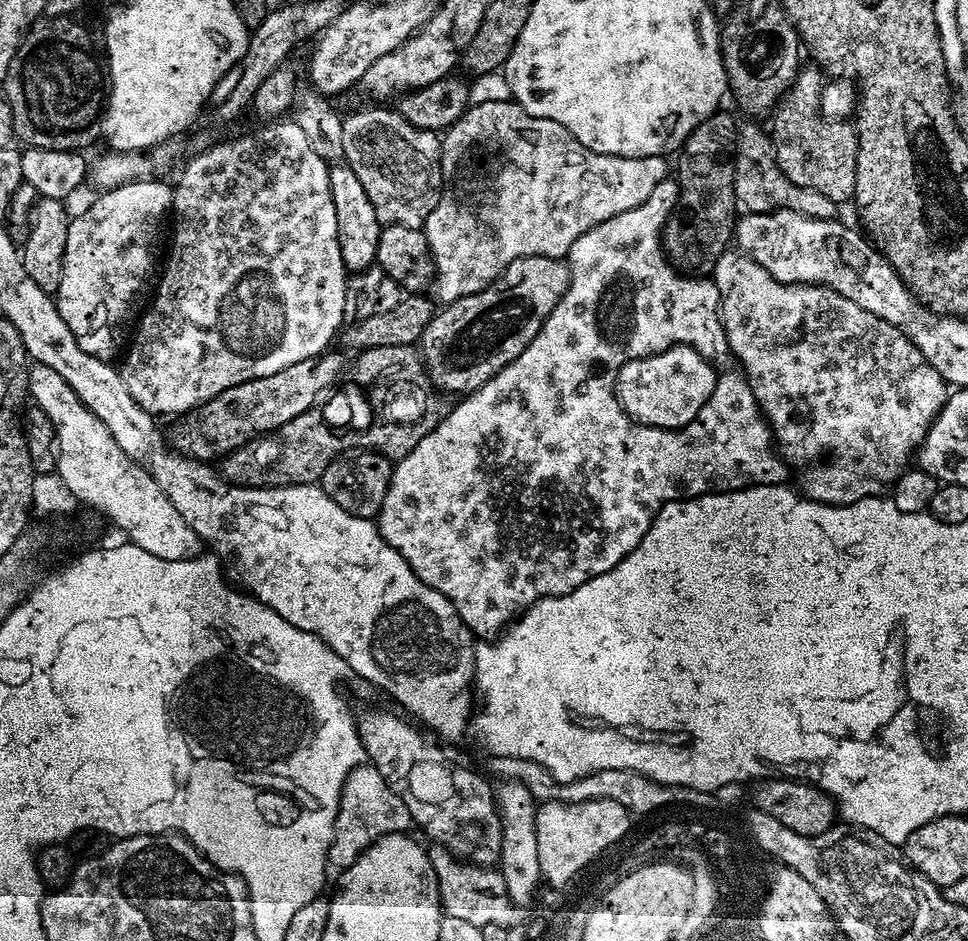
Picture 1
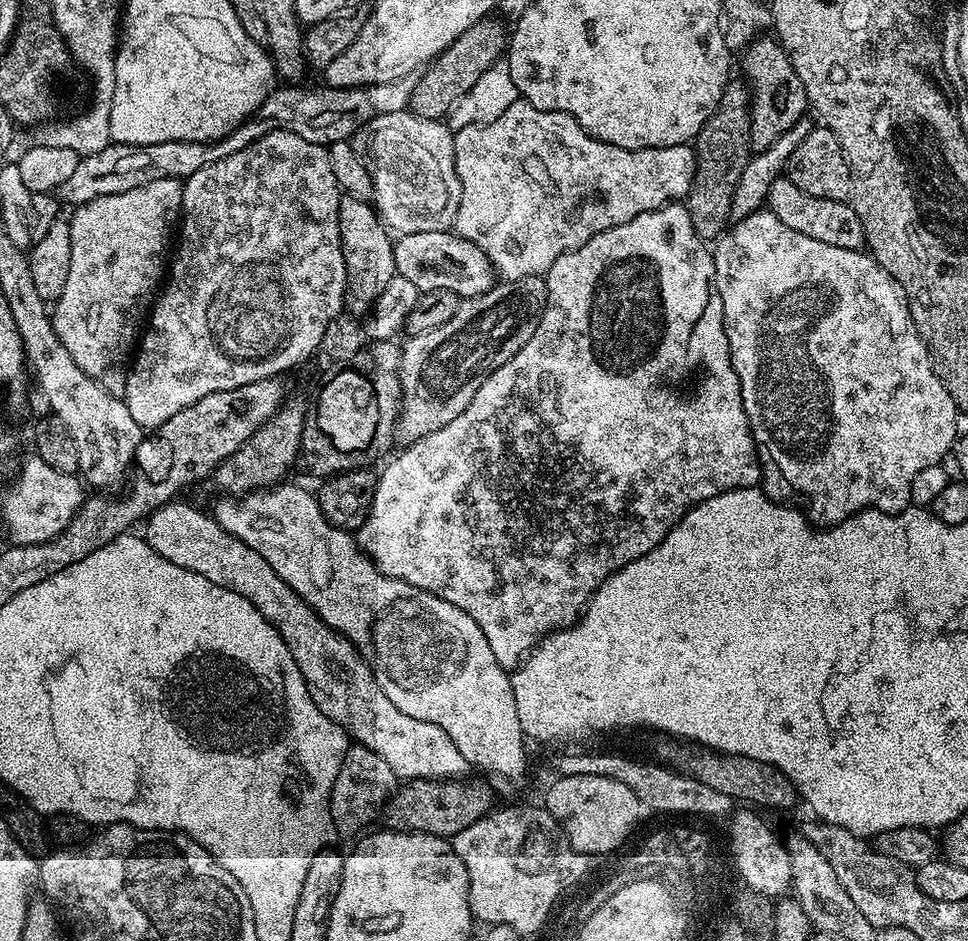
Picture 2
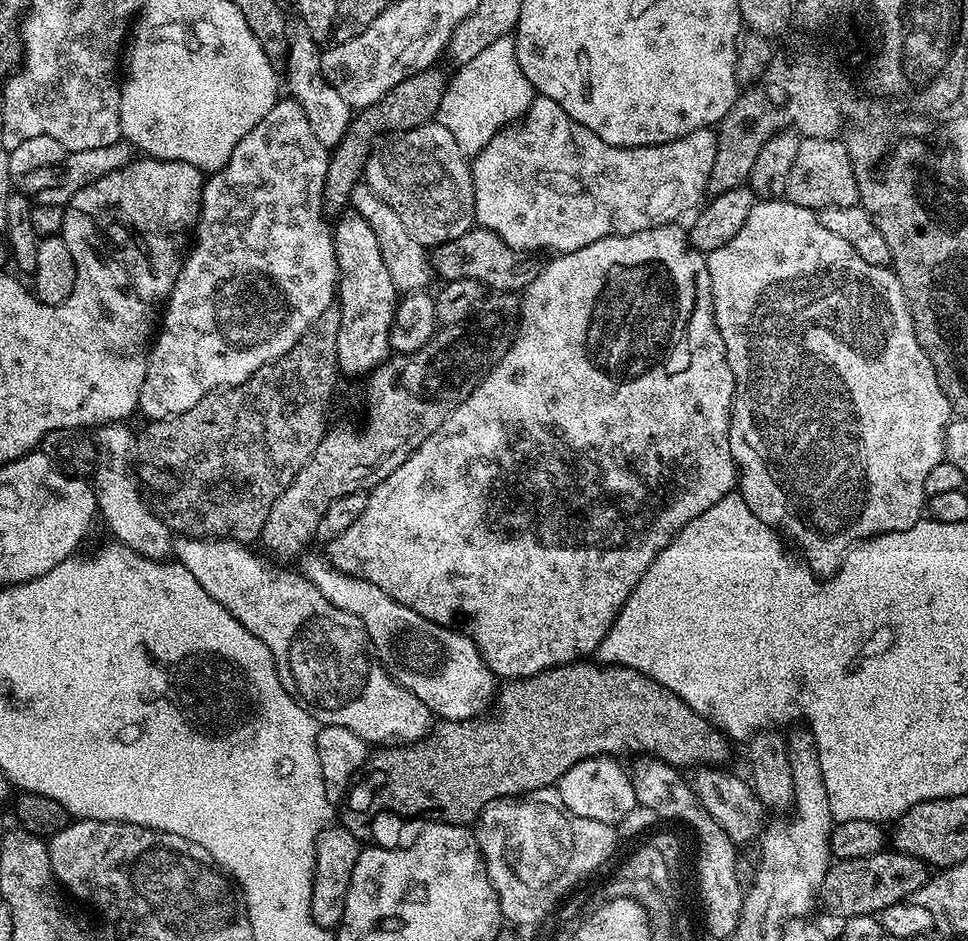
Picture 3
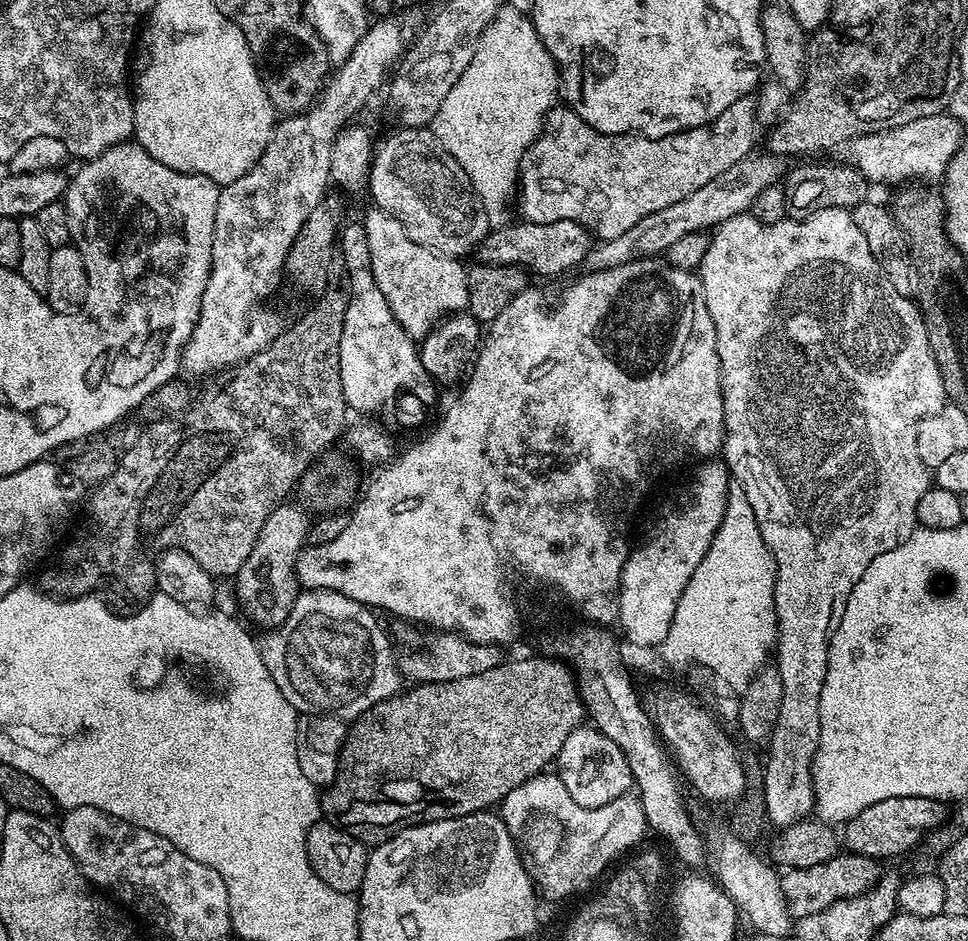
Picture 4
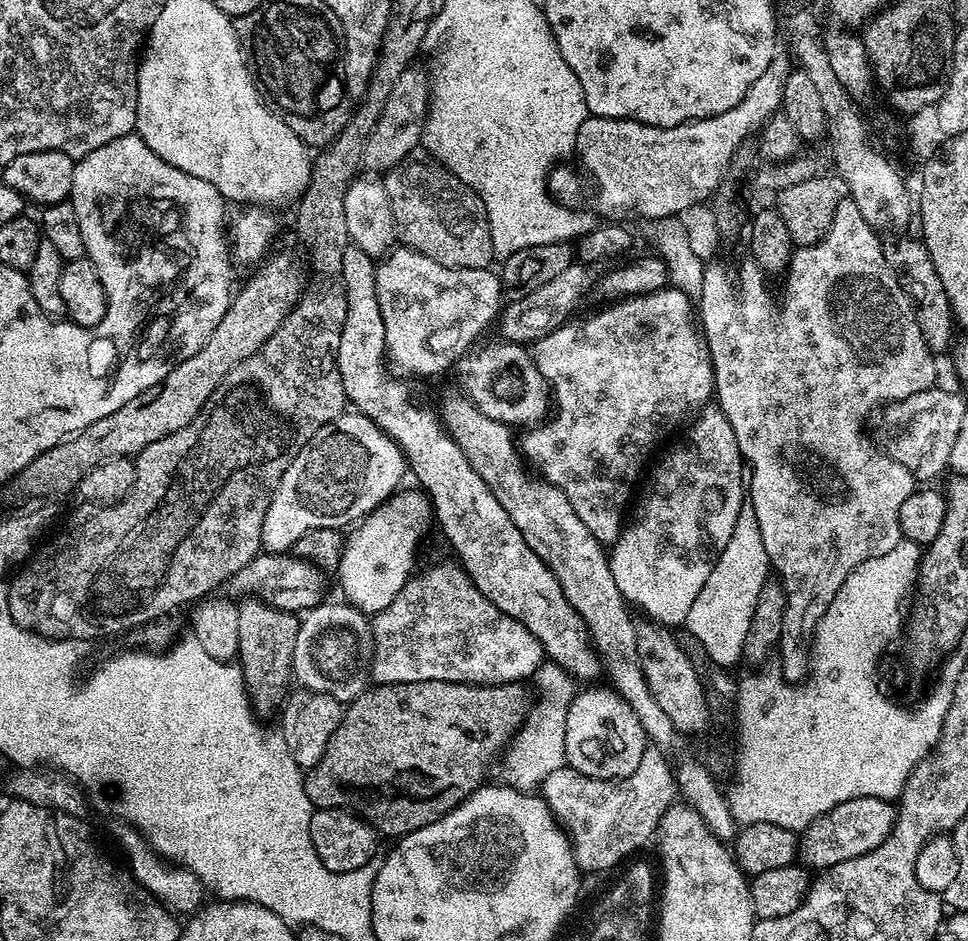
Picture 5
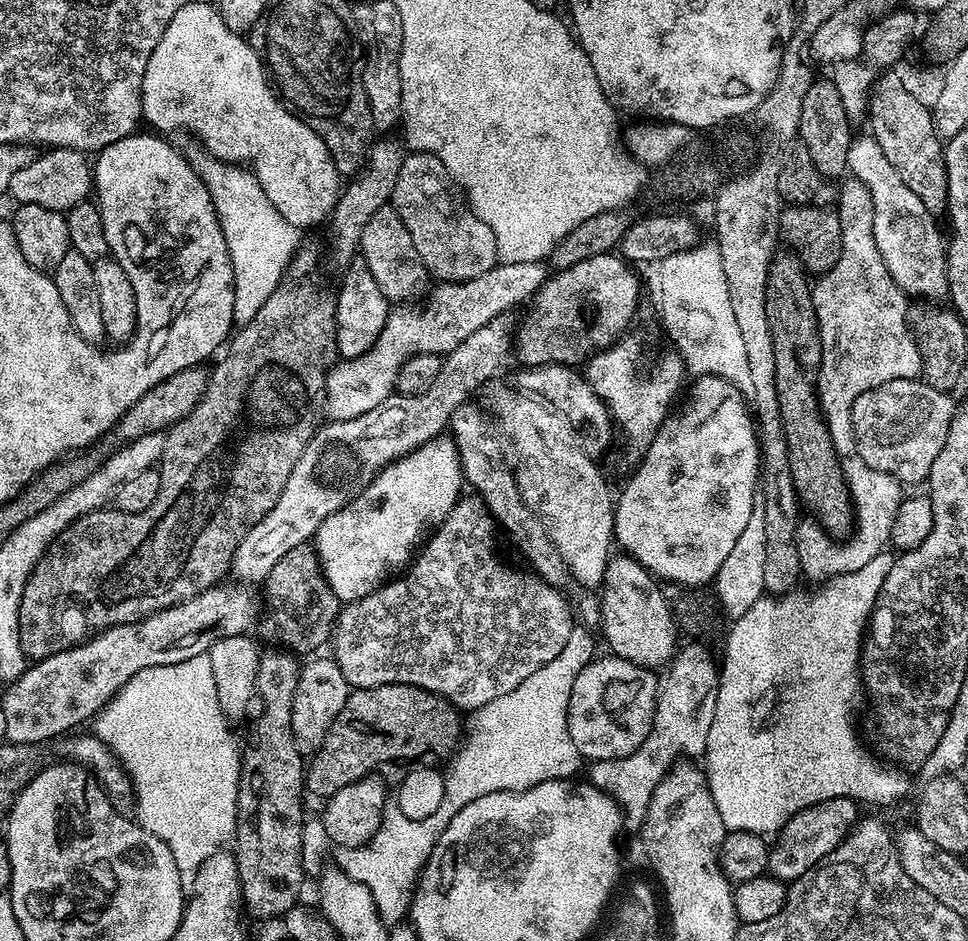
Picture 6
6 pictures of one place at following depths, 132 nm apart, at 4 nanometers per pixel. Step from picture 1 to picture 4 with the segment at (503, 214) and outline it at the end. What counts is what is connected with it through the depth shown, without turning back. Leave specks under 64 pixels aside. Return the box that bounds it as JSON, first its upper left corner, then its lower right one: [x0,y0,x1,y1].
[518,98,757,242]

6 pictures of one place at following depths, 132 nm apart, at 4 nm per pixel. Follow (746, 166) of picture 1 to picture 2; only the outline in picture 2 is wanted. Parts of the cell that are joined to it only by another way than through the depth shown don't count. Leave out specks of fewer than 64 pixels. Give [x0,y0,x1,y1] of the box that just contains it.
[766,178,865,250]

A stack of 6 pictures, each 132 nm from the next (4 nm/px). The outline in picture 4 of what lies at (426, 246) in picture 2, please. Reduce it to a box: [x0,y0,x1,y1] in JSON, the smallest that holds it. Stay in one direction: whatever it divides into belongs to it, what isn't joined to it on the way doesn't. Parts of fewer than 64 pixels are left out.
[474,220,594,276]

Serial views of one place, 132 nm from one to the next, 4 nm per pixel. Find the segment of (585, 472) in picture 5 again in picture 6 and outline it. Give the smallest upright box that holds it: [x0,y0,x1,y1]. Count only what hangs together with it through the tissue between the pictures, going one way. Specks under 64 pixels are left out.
[586,334,686,462]

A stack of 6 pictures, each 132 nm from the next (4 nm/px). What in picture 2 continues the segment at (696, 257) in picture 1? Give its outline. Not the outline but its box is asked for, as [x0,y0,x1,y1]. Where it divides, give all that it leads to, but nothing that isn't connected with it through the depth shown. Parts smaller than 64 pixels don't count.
[686,82,752,241]

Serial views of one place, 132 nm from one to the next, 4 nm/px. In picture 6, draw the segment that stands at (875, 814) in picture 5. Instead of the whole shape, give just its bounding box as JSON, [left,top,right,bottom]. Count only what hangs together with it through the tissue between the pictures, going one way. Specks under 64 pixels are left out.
[768,796,858,882]

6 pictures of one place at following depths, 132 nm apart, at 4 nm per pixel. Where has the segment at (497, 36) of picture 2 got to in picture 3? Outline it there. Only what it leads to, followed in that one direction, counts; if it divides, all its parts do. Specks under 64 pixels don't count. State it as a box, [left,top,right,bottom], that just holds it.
[324,66,449,218]

